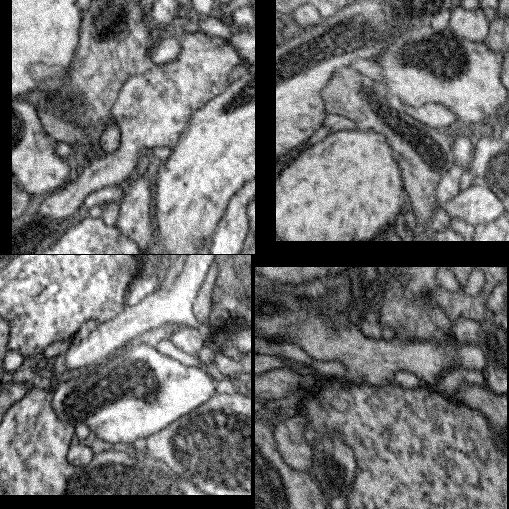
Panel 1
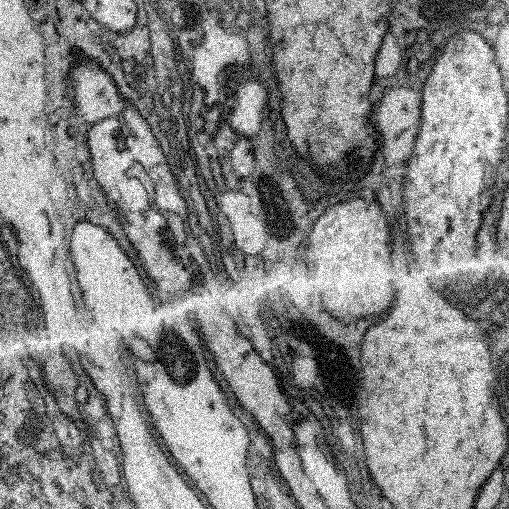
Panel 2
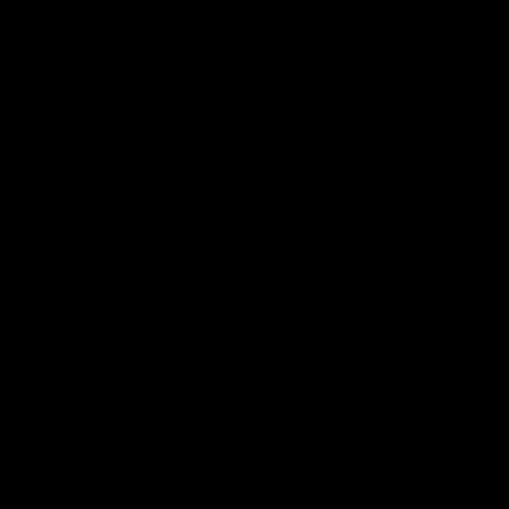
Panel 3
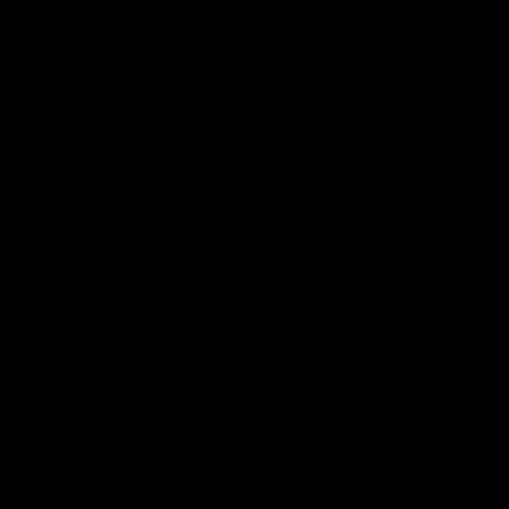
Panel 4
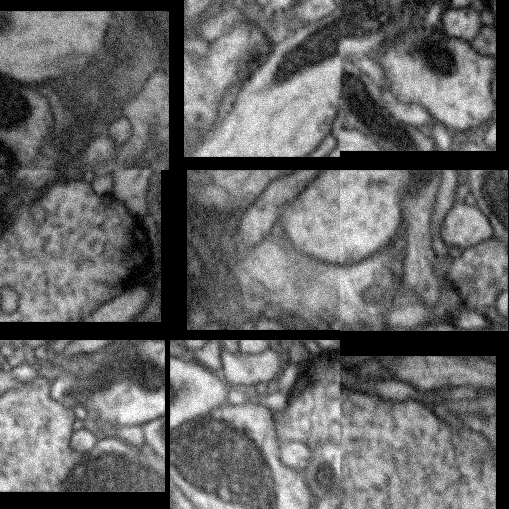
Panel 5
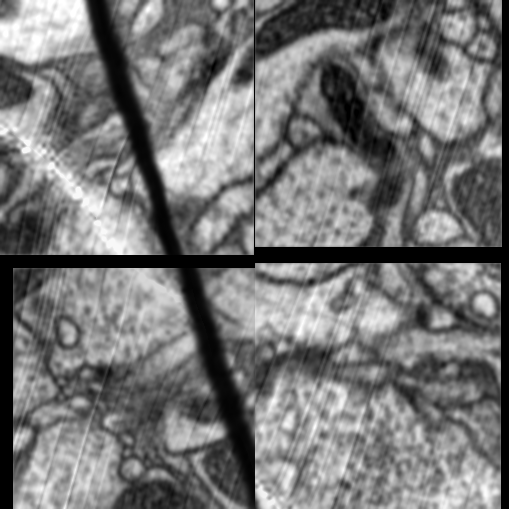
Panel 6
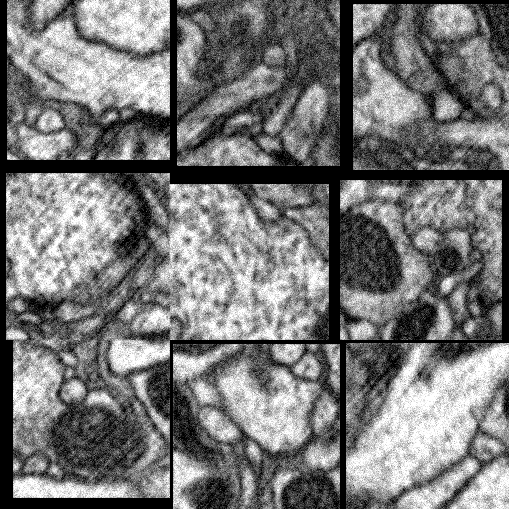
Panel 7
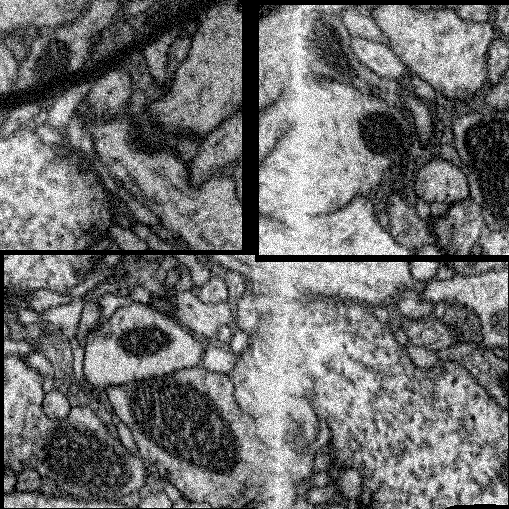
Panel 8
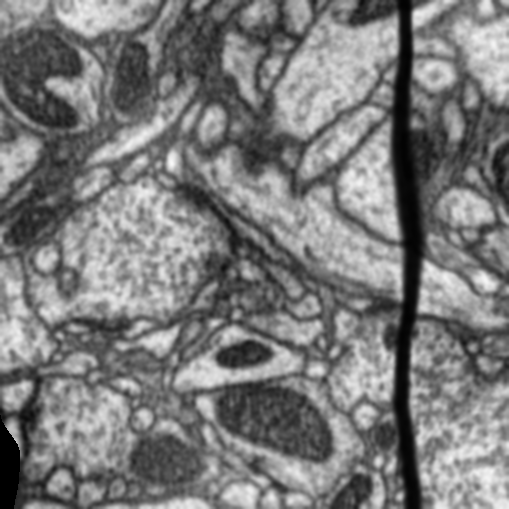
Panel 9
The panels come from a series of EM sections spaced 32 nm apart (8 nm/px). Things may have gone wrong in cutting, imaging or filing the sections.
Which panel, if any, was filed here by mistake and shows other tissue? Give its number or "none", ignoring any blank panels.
2

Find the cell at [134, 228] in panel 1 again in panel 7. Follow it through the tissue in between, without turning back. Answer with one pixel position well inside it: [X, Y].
[314, 109]

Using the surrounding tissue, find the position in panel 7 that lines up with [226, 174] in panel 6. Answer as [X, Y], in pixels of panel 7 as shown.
[407, 479]

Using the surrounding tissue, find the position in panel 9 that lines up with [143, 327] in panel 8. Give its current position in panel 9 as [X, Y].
[241, 343]

